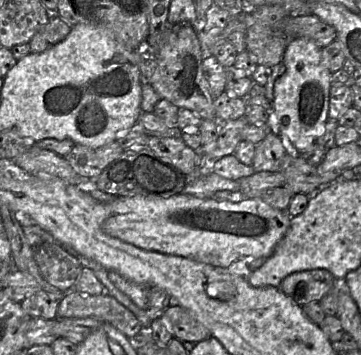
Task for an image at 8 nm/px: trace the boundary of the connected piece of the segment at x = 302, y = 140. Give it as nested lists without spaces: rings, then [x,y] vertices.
[[[297,38],[288,43],[282,63],[285,71],[274,85],[273,111],[279,122],[279,135],[286,136],[299,152],[304,152],[325,131],[329,119],[332,73],[326,66],[322,49],[306,38]]]

